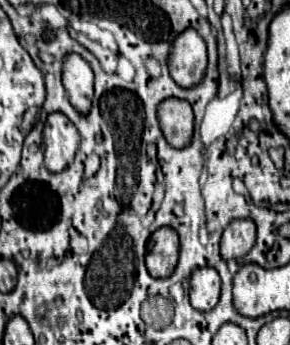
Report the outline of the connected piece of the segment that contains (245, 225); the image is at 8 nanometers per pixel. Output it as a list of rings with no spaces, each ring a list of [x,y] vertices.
[[[235,219],[221,237],[221,257],[223,259],[243,259],[255,245],[257,229],[251,219]]]

